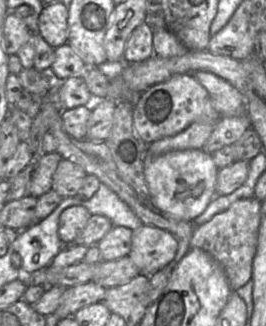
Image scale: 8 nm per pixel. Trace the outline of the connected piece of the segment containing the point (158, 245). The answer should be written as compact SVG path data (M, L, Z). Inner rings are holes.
M143 224L133 230L128 257L141 275L151 276L170 264L178 250L178 239L158 227Z

